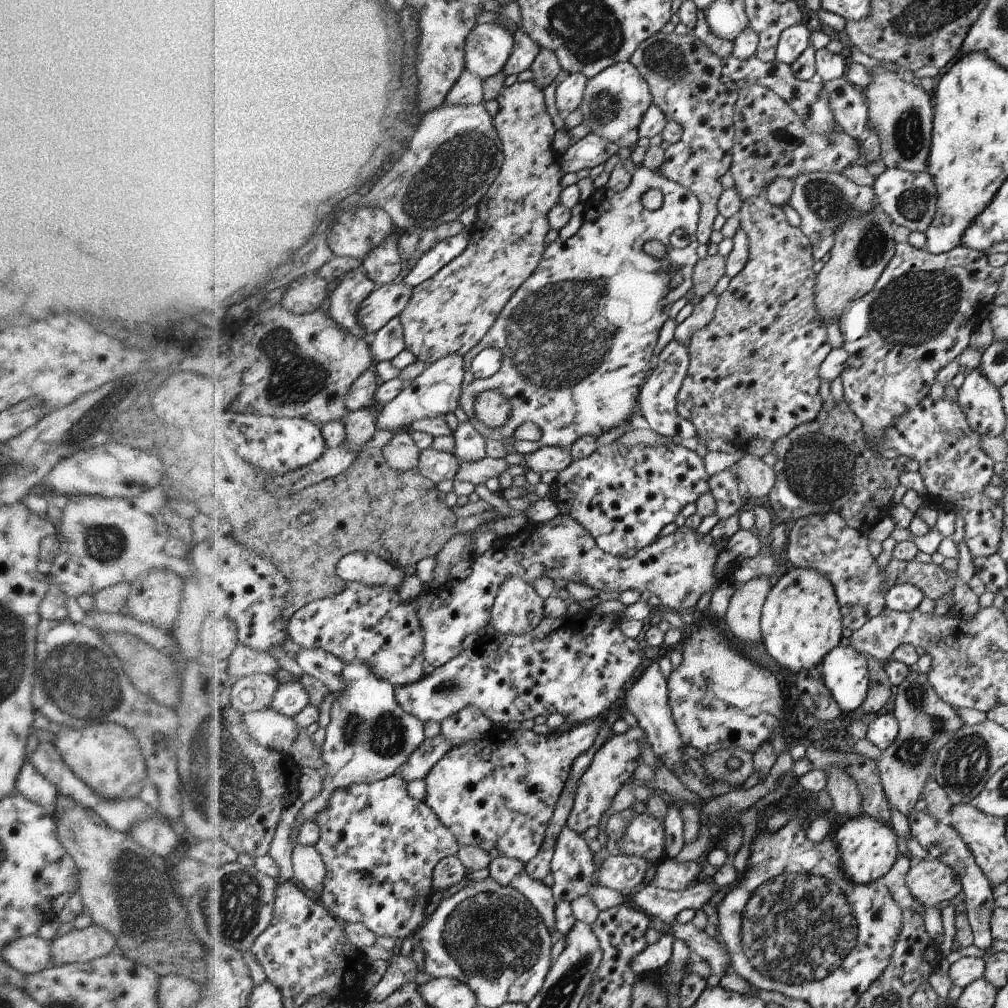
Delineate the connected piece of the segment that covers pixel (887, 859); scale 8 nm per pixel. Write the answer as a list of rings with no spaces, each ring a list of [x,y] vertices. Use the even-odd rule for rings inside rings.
[[[866,814],[850,818],[836,830],[834,842],[838,845],[839,864],[844,868],[844,874],[854,884],[870,884],[885,876],[896,864],[900,853],[897,845],[897,832],[889,822],[882,822]]]

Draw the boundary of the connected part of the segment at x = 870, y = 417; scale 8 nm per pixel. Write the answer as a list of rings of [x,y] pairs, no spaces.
[[[898,242],[893,260],[874,288],[853,301],[839,317],[843,347],[848,352],[841,374],[843,399],[852,407],[854,416],[860,418],[866,444],[878,450],[878,454],[880,448],[876,444],[884,438],[885,429],[890,429],[902,414],[916,408],[927,397],[938,372],[956,360],[970,344],[975,327],[988,319],[988,308],[1001,285],[1002,267],[994,267],[987,255],[961,244],[935,255],[927,249],[918,250],[909,242]]]

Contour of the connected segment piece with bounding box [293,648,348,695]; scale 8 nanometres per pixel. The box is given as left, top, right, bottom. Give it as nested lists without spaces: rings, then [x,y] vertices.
[[[304,648],[293,657],[306,674],[322,679],[334,694],[339,695],[346,690],[347,680],[344,680],[344,670],[348,663],[339,656],[326,649]]]

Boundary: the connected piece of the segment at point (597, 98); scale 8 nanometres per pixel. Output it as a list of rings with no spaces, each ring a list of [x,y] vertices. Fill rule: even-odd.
[[[626,61],[613,64],[588,80],[578,110],[584,118],[583,124],[588,125],[592,134],[618,144],[620,148],[632,149],[637,146],[641,121],[652,104],[649,82],[642,78],[633,63]]]

